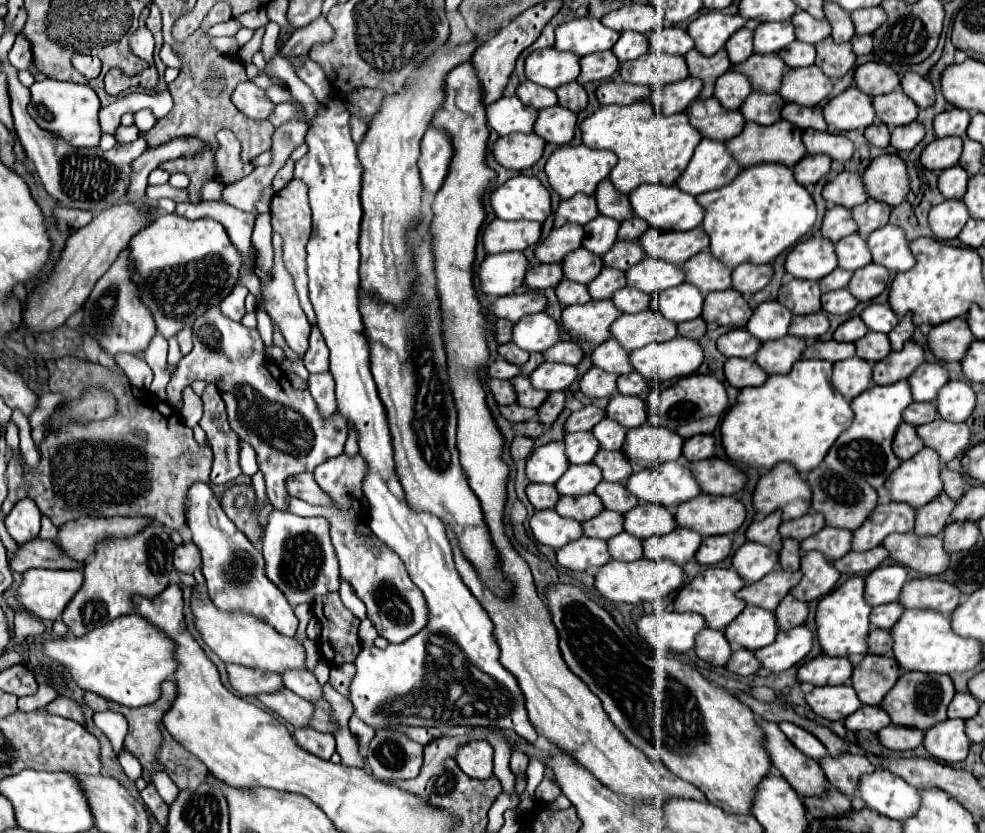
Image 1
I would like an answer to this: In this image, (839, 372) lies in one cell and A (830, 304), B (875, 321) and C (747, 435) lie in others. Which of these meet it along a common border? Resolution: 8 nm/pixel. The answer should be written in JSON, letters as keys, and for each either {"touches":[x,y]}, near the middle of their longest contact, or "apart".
{"A":"apart","B":"apart","C":{"touches":[834,386]}}

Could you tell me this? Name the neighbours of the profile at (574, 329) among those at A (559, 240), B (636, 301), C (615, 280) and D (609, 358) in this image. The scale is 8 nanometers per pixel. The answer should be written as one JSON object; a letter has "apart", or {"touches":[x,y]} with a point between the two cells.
{"A":"apart","B":{"touches":[615,306]},"C":{"touches":[600,299]},"D":{"touches":[603,342]}}

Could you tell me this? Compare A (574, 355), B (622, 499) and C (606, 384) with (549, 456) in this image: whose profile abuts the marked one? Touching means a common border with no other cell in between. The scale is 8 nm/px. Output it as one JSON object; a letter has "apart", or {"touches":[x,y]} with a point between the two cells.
{"A":"apart","B":"apart","C":"apart"}

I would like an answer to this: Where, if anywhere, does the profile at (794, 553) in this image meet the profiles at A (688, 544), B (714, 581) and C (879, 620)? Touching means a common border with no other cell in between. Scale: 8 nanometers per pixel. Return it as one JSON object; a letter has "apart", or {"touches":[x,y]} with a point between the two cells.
{"A":"apart","B":"apart","C":"apart"}

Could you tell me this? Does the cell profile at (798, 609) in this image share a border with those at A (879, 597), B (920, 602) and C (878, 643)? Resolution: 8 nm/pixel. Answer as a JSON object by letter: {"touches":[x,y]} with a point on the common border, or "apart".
{"A":"apart","B":"apart","C":"apart"}

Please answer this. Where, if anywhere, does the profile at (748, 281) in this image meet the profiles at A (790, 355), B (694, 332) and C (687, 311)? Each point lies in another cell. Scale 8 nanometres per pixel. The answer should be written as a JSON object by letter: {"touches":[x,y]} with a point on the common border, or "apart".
{"A":"apart","B":"apart","C":"apart"}

